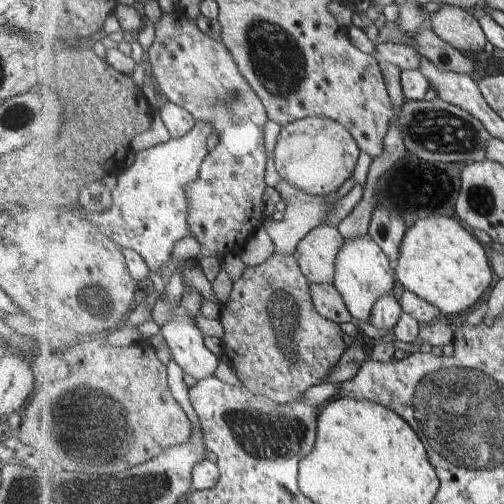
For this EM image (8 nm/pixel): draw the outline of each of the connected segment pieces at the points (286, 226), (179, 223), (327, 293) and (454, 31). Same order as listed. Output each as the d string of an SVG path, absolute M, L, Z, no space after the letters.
M282 178L276 185L279 189L280 197L286 205L285 219L279 220L279 222L273 219L266 220L264 227L269 236L271 236L271 240L273 240L273 246L275 246L274 254L292 256L295 255L301 240L305 238L311 230L323 225L334 203L325 204L325 200L323 200L324 196L307 195L304 191L297 190L295 186L291 186L291 184L288 184Z
M198 122L185 136L147 148L131 157L127 172L113 192L113 210L103 214L103 230L123 250L139 252L153 272L165 271L179 240L191 236L188 222L189 198L185 186L199 178L203 160L210 149L207 138L213 126Z
M333 283L310 284L310 287L314 306L324 318L339 325L351 323L351 312Z
M451 4L431 14L431 29L459 52L478 53L485 48L487 36L473 13Z

